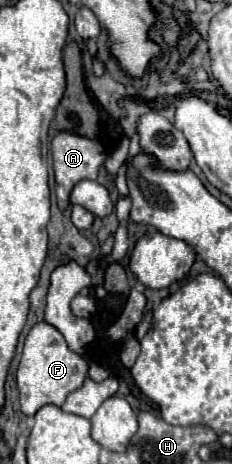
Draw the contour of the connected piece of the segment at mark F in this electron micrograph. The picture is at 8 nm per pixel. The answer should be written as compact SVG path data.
M45 322L33 326L31 332L27 334L23 356L17 368L17 384L21 392L21 398L19 398L21 412L25 416L35 416L35 412L41 406L47 406L47 404L61 406L69 392L83 386L87 376L89 376L89 360L71 352L65 346L65 338L59 334L57 328Z

